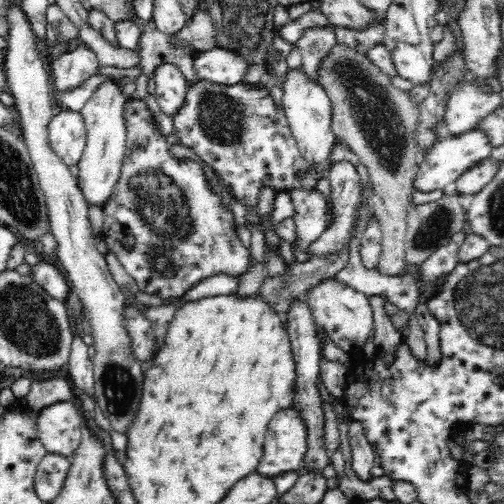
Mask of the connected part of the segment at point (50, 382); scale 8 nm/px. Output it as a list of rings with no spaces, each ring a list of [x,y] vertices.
[[[64,377],[34,379],[31,381],[30,392],[25,397],[27,406],[34,412],[39,412],[60,402],[75,402],[77,396],[70,381]]]

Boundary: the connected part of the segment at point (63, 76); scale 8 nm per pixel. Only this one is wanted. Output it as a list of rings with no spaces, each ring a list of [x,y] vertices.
[[[77,43],[52,62],[52,80],[58,92],[72,90],[98,70],[97,55],[86,44]]]

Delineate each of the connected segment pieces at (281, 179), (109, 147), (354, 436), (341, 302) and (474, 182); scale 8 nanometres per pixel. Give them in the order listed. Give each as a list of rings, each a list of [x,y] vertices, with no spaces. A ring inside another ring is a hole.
[[[196,80],[191,83],[185,96],[184,106],[173,116],[175,127],[172,140],[192,148],[206,164],[220,176],[227,192],[243,204],[244,208],[254,213],[259,198],[258,192],[264,186],[273,186],[280,191],[292,188],[315,190],[316,180],[312,177],[312,169],[296,146],[296,141],[287,124],[285,112],[274,105],[270,89],[258,89],[238,83],[232,86],[215,85],[208,81]],[[307,172],[308,179],[300,180],[300,174]]]
[[[112,78],[101,83],[79,111],[86,127],[86,144],[76,164],[78,165],[78,187],[86,204],[102,207],[108,202],[120,178],[122,156],[126,150],[126,123],[124,123],[124,97],[121,83]]]
[[[350,421],[348,428],[351,430],[351,432],[347,432],[347,437],[352,454],[352,470],[360,480],[368,482],[373,478],[370,470],[375,467],[375,454],[370,442],[362,433],[362,423]]]
[[[326,279],[307,291],[306,301],[318,328],[322,328],[338,348],[351,352],[364,346],[366,340],[374,334],[374,318],[368,298],[369,295],[358,292],[336,279]]]
[[[492,157],[476,163],[455,180],[457,192],[462,196],[466,194],[478,194],[489,182],[492,182],[492,179],[500,168],[500,163],[500,161]]]

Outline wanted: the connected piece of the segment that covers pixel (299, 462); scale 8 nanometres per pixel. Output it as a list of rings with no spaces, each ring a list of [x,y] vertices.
[[[291,408],[279,411],[270,420],[263,456],[255,473],[273,479],[303,466],[307,431],[304,422]]]

